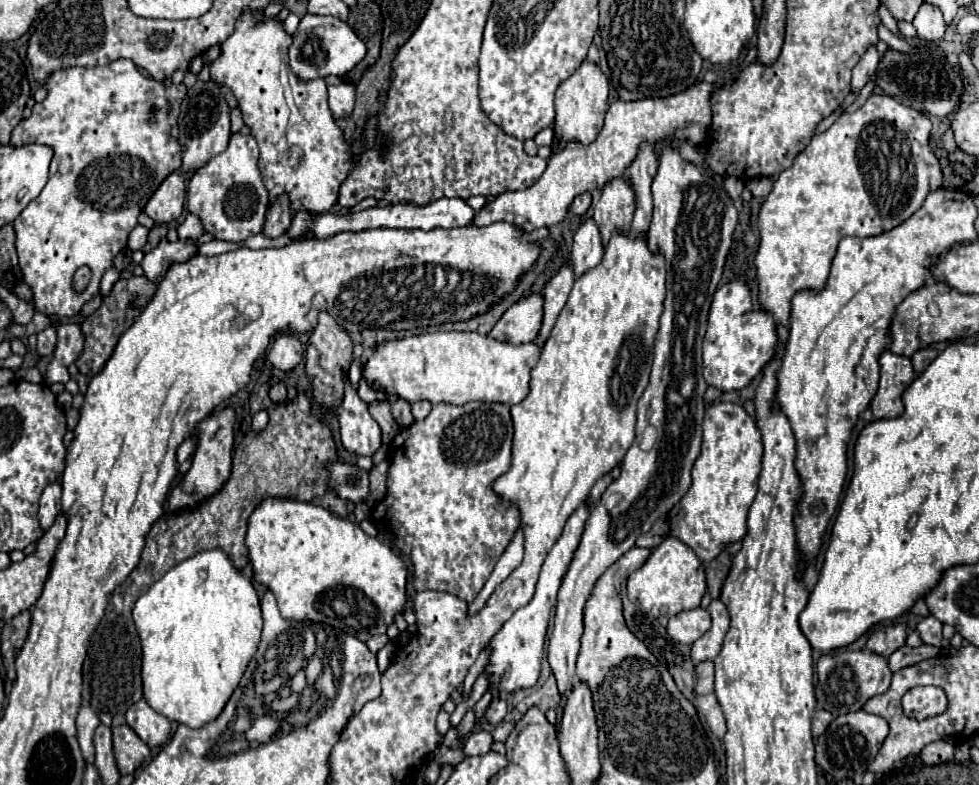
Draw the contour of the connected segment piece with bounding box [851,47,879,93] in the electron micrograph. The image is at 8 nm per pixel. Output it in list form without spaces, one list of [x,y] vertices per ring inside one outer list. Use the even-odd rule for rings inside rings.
[[[875,47],[867,49],[867,53],[861,57],[861,61],[859,61],[859,63],[855,65],[855,69],[853,69],[853,79],[851,79],[851,91],[853,91],[853,93],[859,93],[859,91],[865,87],[865,83],[867,83],[869,77],[871,77],[871,73],[875,73],[877,63],[879,63],[879,53],[877,53],[877,49],[875,49]]]

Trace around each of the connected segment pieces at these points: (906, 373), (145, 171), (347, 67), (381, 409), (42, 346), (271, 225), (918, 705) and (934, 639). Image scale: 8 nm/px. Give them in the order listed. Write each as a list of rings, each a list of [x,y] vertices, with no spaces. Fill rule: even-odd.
[[[885,351],[879,357],[881,379],[875,397],[871,399],[871,411],[875,419],[893,419],[903,413],[901,393],[915,379],[911,359]]]
[[[117,59],[93,69],[67,67],[53,73],[45,87],[49,91],[47,99],[35,103],[31,117],[21,119],[11,133],[11,145],[43,143],[51,145],[55,151],[47,185],[37,199],[29,201],[13,223],[17,233],[15,247],[23,281],[33,291],[35,311],[73,317],[97,295],[103,273],[113,267],[113,259],[127,247],[127,237],[137,227],[137,217],[151,193],[155,193],[169,173],[181,167],[181,147],[169,131],[177,123],[179,105],[187,95],[187,87],[183,83],[165,87],[153,77],[143,75],[129,59]],[[83,265],[91,267],[91,281],[77,293],[73,289],[73,275]]]
[[[307,13],[293,33],[293,43],[289,47],[289,67],[301,81],[313,81],[317,77],[325,79],[327,75],[345,75],[365,57],[365,51],[365,43],[345,21]]]
[[[373,401],[369,403],[369,413],[371,417],[379,423],[381,431],[383,431],[383,443],[389,443],[391,437],[399,431],[393,415],[391,415],[391,409],[389,409],[389,403],[383,403],[383,401]]]
[[[49,327],[41,333],[37,333],[37,353],[39,355],[51,355],[55,351],[55,343],[57,343],[55,327]]]
[[[283,195],[283,197],[279,197],[279,199],[271,205],[271,209],[269,209],[269,213],[267,213],[267,219],[265,219],[265,225],[263,225],[263,235],[271,237],[271,239],[277,239],[277,237],[281,237],[283,233],[287,233],[289,225],[291,225],[289,201],[287,201],[287,197]]]
[[[915,687],[903,695],[903,713],[919,721],[941,715],[947,709],[947,695],[941,687]]]
[[[931,615],[931,617],[925,617],[925,619],[919,621],[917,631],[919,631],[923,643],[933,645],[933,647],[941,647],[941,639],[943,639],[941,637],[941,627],[943,627],[943,623]]]

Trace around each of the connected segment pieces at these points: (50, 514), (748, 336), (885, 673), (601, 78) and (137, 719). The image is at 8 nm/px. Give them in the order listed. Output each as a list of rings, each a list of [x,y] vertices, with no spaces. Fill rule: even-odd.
[[[59,483],[47,485],[39,499],[39,511],[37,511],[41,529],[49,529],[53,525],[55,517],[59,515],[59,509],[61,509],[59,499],[61,499],[61,485]]]
[[[731,281],[719,287],[713,295],[709,310],[711,319],[707,321],[707,333],[703,339],[703,377],[707,385],[717,387],[719,391],[737,391],[747,387],[775,355],[775,321],[767,311],[751,311],[751,307],[749,287],[741,281]]]
[[[839,651],[833,655],[823,655],[817,661],[817,677],[817,709],[829,711],[833,713],[833,717],[863,709],[867,699],[885,693],[891,685],[891,671],[887,667],[887,659],[869,651]]]
[[[585,61],[569,79],[565,79],[559,85],[555,93],[555,113],[557,113],[553,123],[555,137],[565,143],[573,143],[573,141],[581,145],[593,143],[603,125],[603,117],[607,111],[607,95],[609,95],[607,77],[601,73],[601,69],[595,63]]]
[[[145,699],[133,703],[127,711],[127,725],[149,745],[149,747],[161,747],[167,743],[171,735],[171,723],[167,717],[155,713]]]

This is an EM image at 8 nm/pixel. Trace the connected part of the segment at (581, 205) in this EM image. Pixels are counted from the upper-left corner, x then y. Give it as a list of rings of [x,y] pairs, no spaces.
[[[583,193],[583,195],[575,197],[575,201],[573,201],[573,205],[571,205],[571,211],[573,211],[575,215],[585,215],[587,209],[589,209],[589,205],[591,205],[591,193]]]

